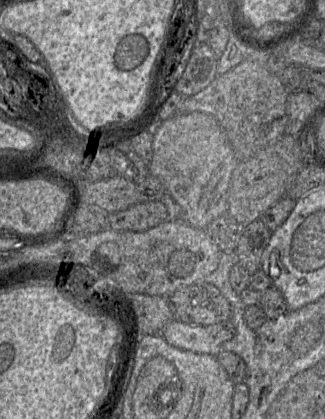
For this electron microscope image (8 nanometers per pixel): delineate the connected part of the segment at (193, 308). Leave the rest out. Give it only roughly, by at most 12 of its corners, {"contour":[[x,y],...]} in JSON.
{"contour":[[205,281],[167,296],[174,318],[190,325],[232,321],[233,307]]}

